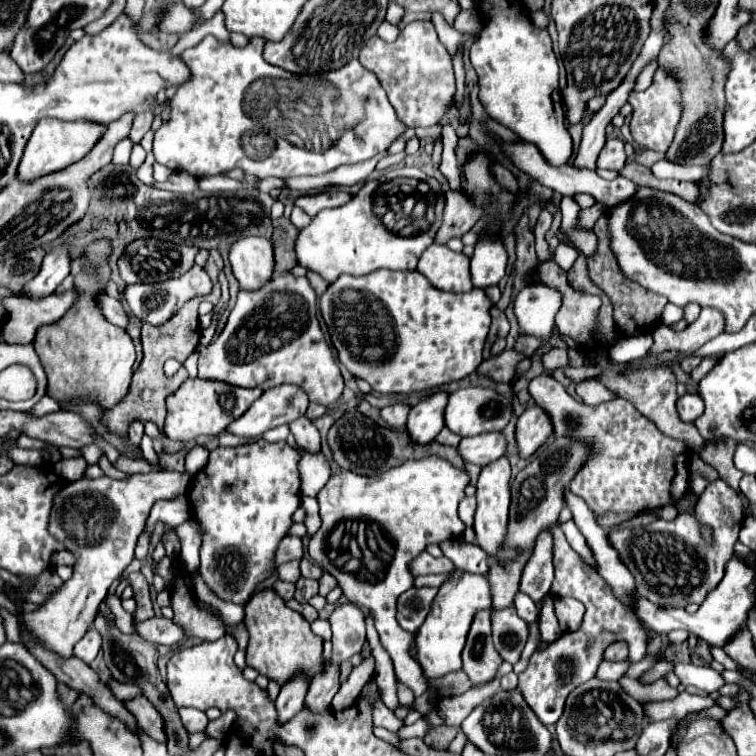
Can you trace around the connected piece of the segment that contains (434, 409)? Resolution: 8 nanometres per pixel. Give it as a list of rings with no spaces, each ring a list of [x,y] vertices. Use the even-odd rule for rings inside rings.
[[[436,391],[412,407],[406,427],[416,443],[430,443],[442,431],[446,405],[448,391]]]

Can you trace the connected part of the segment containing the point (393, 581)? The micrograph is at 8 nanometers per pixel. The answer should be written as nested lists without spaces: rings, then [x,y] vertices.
[[[436,455],[424,459],[408,459],[402,465],[372,477],[342,471],[318,493],[322,527],[312,535],[308,553],[322,571],[336,577],[350,603],[374,611],[374,623],[384,649],[390,653],[396,677],[414,697],[428,691],[420,665],[410,659],[408,647],[412,633],[406,633],[396,621],[398,597],[414,585],[408,561],[422,553],[426,545],[444,539],[456,539],[464,531],[464,523],[456,515],[456,507],[464,497],[470,475],[456,469],[450,461]]]

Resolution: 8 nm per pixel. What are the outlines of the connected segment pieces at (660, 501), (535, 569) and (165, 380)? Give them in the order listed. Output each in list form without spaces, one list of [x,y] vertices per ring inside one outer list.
[[[548,375],[534,377],[528,383],[528,391],[540,407],[546,407],[554,423],[554,435],[578,435],[578,439],[586,439],[594,443],[594,447],[604,447],[598,451],[598,459],[590,459],[570,483],[570,491],[584,499],[596,515],[604,511],[646,511],[676,505],[678,499],[690,491],[686,483],[690,451],[686,451],[684,443],[666,439],[630,401],[616,399],[614,403],[602,403],[602,407],[586,407],[574,401],[574,397]]]
[[[542,531],[538,535],[534,551],[522,571],[520,591],[526,593],[528,597],[532,597],[536,603],[540,603],[550,593],[550,585],[554,579],[550,547],[552,547],[552,535],[550,535],[550,531]]]
[[[210,251],[208,263],[204,265],[204,269],[209,275],[213,287],[212,292],[204,297],[195,297],[190,303],[186,303],[186,307],[182,307],[182,311],[178,311],[178,315],[174,315],[174,319],[170,319],[168,323],[164,323],[162,327],[146,327],[142,325],[142,347],[144,347],[144,359],[140,363],[140,369],[134,371],[132,377],[132,385],[130,391],[126,395],[126,399],[122,399],[116,407],[112,407],[110,411],[104,411],[104,423],[116,431],[118,435],[126,435],[128,423],[132,419],[140,419],[140,421],[154,421],[160,429],[164,427],[164,417],[166,417],[166,397],[172,395],[182,381],[188,377],[186,371],[178,371],[176,377],[168,377],[164,373],[164,363],[168,359],[178,359],[184,361],[196,347],[198,347],[198,339],[200,339],[200,327],[198,327],[198,305],[203,301],[210,302],[213,306],[217,305],[221,298],[221,287],[218,275],[224,267],[223,258],[219,251]]]

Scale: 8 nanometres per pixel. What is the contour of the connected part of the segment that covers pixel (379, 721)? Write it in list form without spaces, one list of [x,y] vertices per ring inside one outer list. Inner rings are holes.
[[[382,699],[372,701],[372,721],[374,721],[374,725],[384,727],[392,733],[396,733],[402,727],[402,721],[382,703]]]

